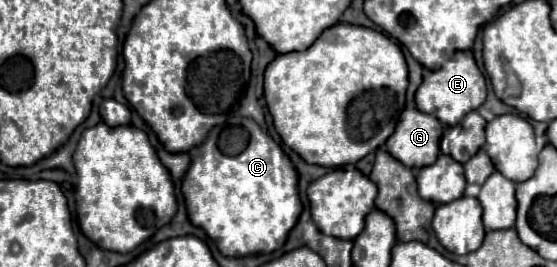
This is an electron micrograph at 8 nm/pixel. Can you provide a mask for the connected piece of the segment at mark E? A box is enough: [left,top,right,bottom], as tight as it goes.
[416,49,486,125]

